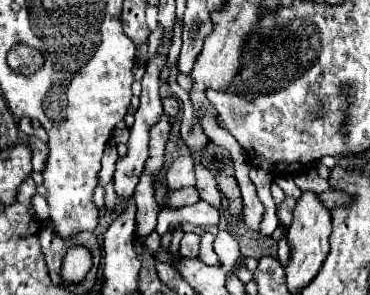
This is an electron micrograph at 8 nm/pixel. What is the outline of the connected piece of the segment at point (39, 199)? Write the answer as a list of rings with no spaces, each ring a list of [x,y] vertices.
[[[36,195],[33,198],[32,205],[36,212],[36,218],[39,221],[46,222],[49,220],[49,206],[44,197]]]

